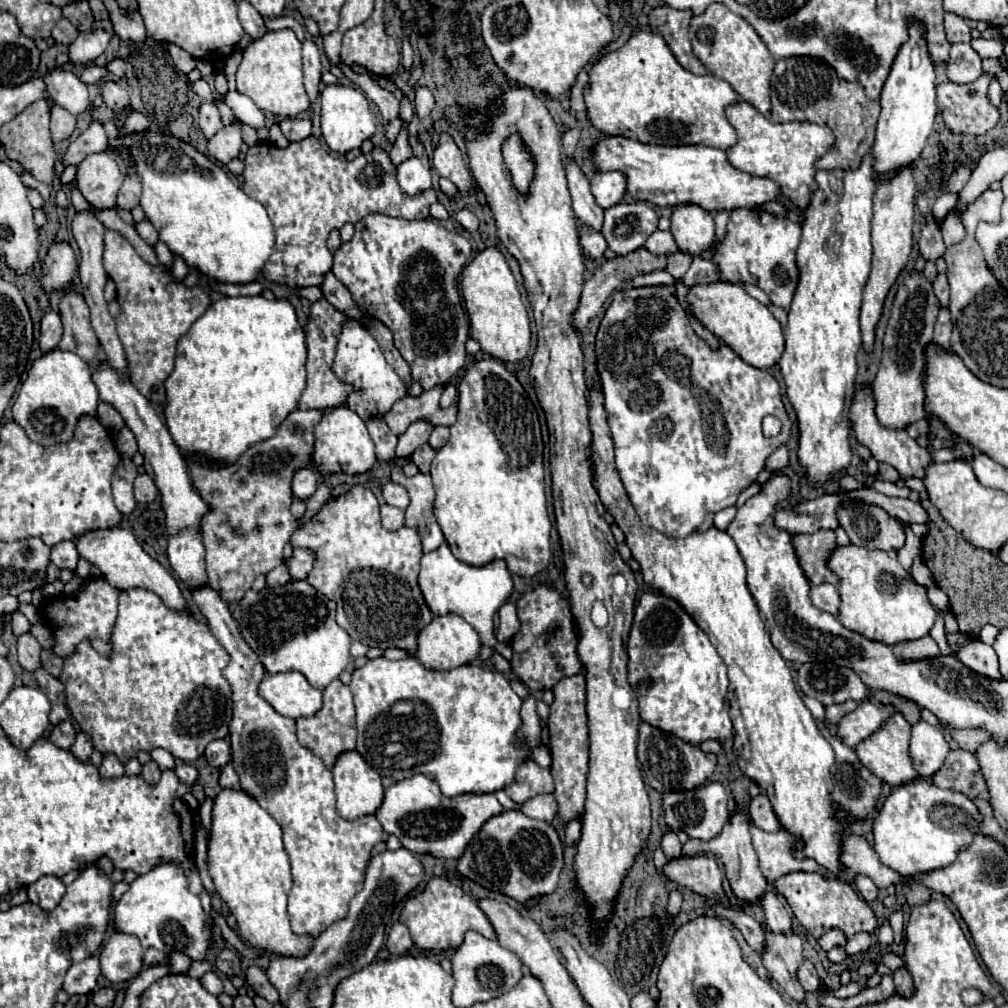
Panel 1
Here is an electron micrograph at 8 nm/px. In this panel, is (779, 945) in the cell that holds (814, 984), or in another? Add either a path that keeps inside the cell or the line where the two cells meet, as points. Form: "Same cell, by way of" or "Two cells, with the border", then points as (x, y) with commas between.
Two cells, with the border (805, 955), (799, 968), (796, 970), (796, 976), (802, 988), (806, 991)

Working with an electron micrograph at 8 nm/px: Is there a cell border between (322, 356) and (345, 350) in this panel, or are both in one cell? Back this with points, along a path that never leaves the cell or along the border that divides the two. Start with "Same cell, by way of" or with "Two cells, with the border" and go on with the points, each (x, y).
Two cells, with the border (352, 390), (349, 384), (340, 382), (331, 369), (338, 336), (341, 332), (341, 325), (347, 319)

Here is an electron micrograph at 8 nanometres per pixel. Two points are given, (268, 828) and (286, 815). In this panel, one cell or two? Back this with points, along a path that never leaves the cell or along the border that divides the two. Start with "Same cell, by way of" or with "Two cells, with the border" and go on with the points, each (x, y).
Two cells, with the border (241, 789), (246, 794), (252, 796), (278, 822), (282, 829), (284, 848), (290, 861), (293, 880), (292, 889), (288, 894), (287, 906)

